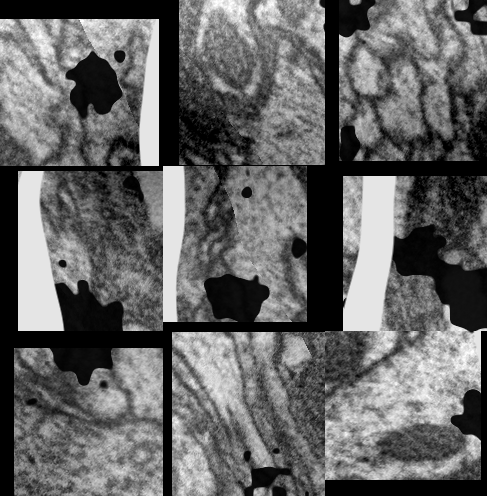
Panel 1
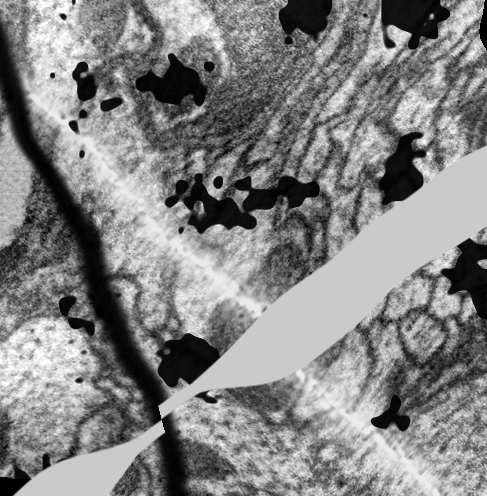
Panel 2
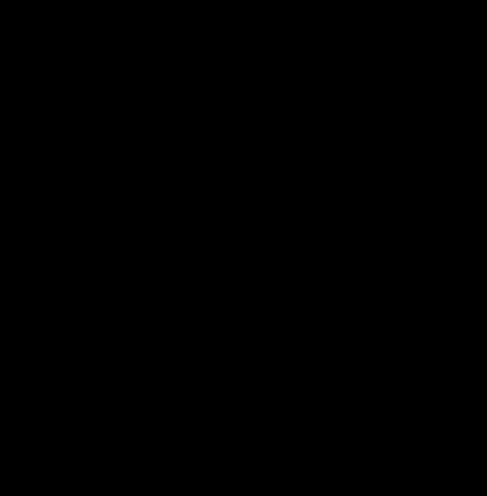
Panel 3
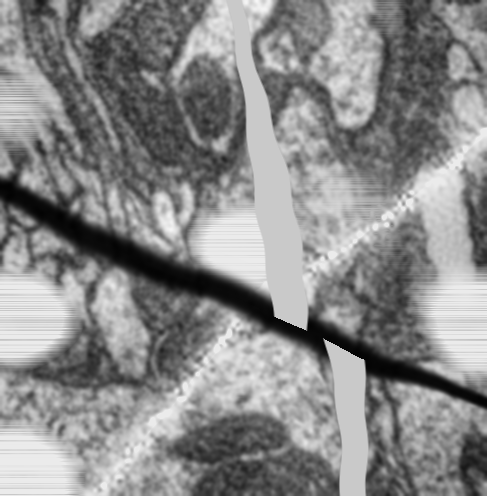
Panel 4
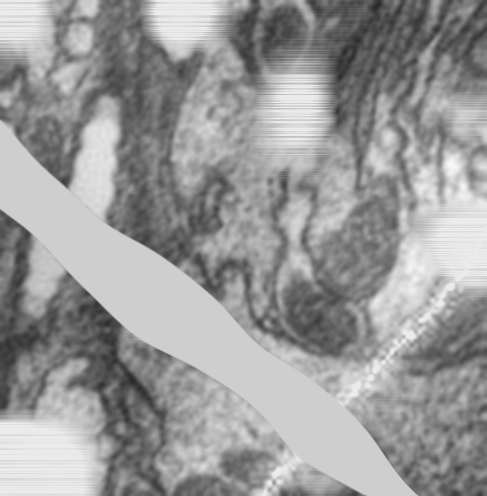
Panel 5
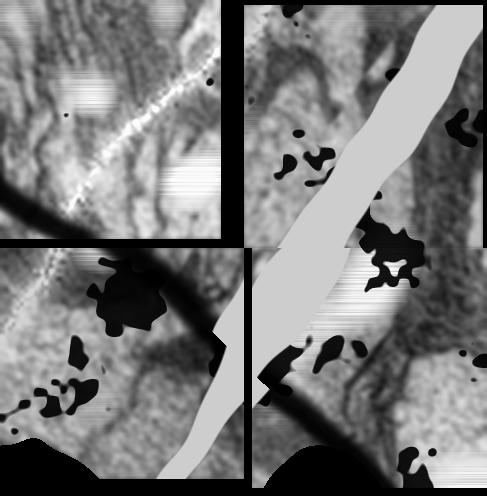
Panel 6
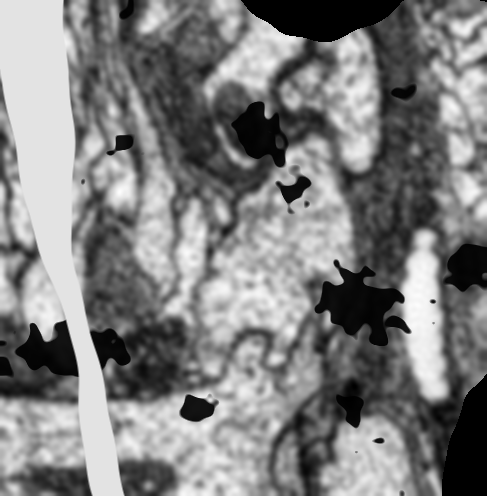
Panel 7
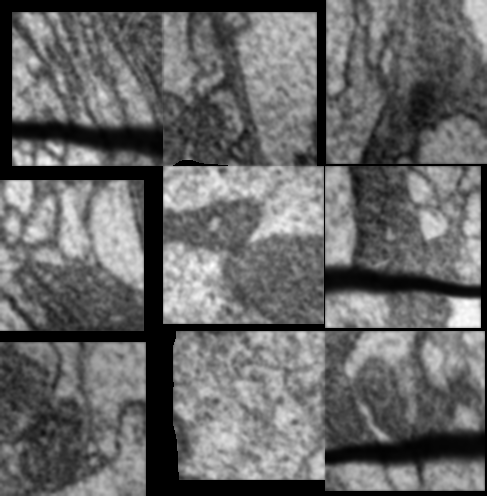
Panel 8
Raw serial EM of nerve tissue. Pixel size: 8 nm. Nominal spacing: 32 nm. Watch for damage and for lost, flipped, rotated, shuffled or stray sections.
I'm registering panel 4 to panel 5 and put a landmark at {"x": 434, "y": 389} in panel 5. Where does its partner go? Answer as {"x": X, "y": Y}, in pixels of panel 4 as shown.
{"x": 59, "y": 399}

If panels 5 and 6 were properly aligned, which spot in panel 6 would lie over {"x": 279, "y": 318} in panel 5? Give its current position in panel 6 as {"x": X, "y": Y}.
{"x": 202, "y": 283}

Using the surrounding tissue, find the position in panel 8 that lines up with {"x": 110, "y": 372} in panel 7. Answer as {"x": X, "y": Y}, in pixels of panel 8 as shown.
{"x": 13, "y": 470}

